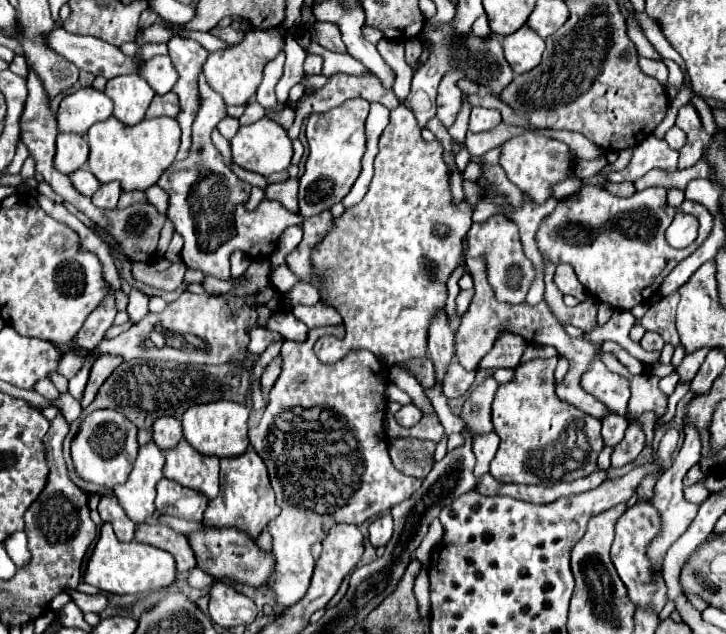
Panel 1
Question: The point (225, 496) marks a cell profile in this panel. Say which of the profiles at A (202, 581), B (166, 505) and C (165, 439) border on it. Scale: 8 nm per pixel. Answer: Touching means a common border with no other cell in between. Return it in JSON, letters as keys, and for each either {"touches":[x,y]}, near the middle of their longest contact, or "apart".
{"A":{"touches":[232,527]},"B":{"touches":[204,510]},"C":"apart"}

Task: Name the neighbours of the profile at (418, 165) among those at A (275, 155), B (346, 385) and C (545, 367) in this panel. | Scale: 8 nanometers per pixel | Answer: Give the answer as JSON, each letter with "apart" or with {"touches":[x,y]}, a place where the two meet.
{"A":"apart","B":{"touches":[346,354]},"C":"apart"}

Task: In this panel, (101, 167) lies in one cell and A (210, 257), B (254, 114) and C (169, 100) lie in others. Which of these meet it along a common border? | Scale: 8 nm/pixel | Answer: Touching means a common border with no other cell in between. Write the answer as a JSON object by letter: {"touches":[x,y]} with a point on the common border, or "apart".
{"A":{"touches":[163,171]},"B":"apart","C":{"touches":[160,116]}}

